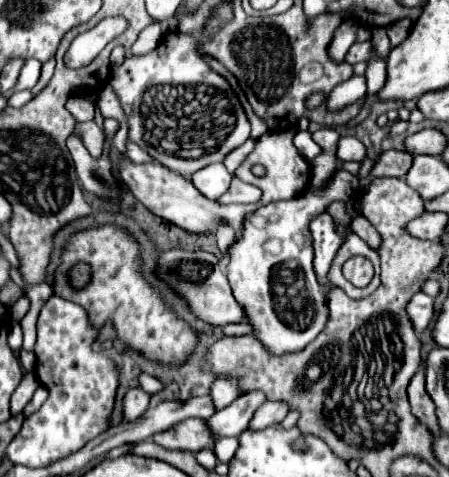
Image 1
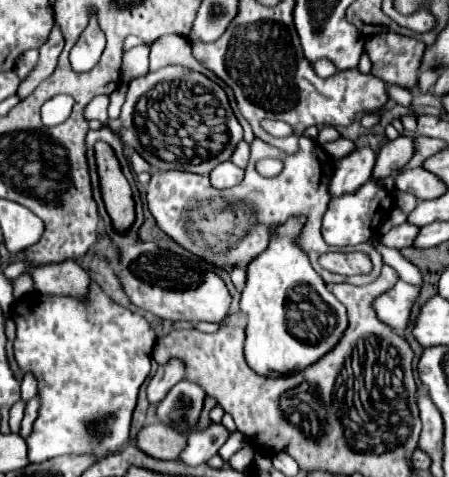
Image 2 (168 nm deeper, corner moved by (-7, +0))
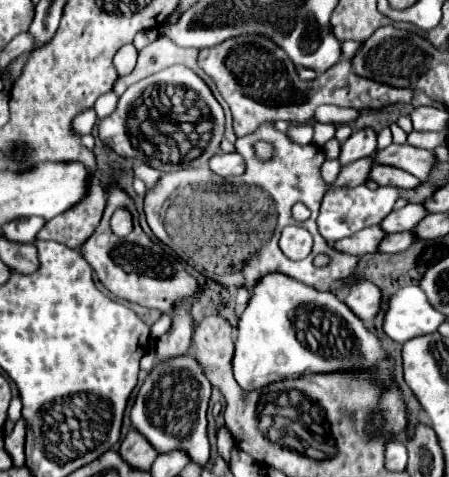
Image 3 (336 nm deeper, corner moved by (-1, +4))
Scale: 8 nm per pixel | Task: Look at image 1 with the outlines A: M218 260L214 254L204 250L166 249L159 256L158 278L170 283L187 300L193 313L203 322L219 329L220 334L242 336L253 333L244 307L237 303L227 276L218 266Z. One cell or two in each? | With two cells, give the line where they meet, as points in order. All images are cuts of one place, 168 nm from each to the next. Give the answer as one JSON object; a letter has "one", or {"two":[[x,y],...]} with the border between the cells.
{"A":{"two":[[246,321],[226,323],[219,329]]}}

